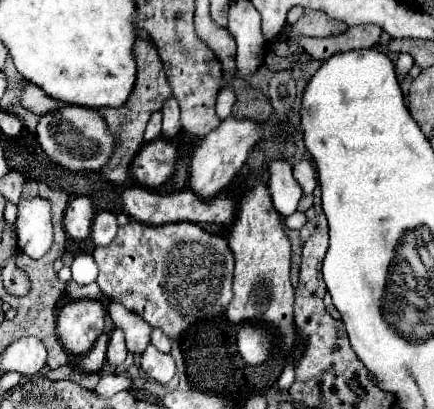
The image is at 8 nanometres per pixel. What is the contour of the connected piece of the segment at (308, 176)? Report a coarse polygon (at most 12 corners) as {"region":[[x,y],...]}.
{"region":[[306,159],[294,165],[294,179],[304,195],[316,187],[316,171]]}

